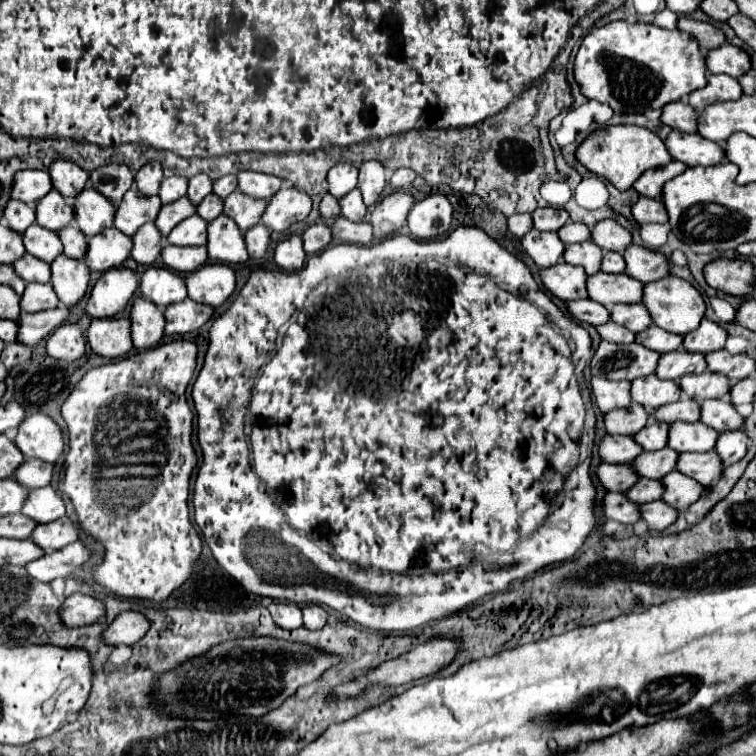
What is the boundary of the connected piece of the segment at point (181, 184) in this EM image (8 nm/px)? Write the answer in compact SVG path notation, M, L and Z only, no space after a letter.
M165 177L161 183L159 197L163 203L173 203L187 193L187 179L185 177Z

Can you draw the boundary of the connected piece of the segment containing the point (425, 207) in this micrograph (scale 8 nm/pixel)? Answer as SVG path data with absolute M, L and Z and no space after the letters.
M435 193L413 205L407 217L407 225L417 239L437 239L447 233L451 225L451 215L453 207L449 199Z

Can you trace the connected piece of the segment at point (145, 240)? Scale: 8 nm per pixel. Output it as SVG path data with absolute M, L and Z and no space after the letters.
M147 223L133 237L131 257L137 263L151 265L151 263L155 263L159 259L159 253L163 249L163 243L165 243L165 239L159 233L159 229L155 229L155 223Z

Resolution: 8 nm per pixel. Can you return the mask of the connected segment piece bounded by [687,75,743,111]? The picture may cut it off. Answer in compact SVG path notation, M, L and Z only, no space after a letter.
M709 75L707 77L707 87L697 89L689 95L687 103L695 111L703 111L707 105L719 103L719 101L735 101L743 95L743 89L737 79L727 77L727 75Z

